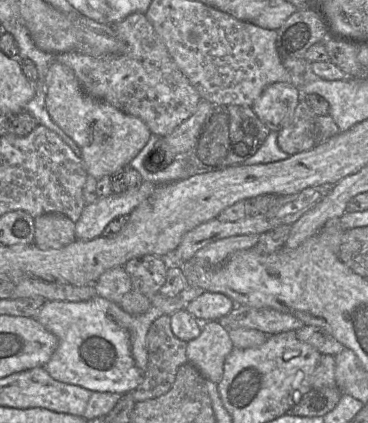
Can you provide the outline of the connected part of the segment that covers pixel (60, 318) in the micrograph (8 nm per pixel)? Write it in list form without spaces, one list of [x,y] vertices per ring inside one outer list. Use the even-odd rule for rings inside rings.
[[[189,286],[175,297],[166,297],[158,293],[150,297],[150,308],[139,315],[131,315],[117,303],[99,295],[88,301],[46,301],[34,318],[58,338],[58,346],[43,367],[53,379],[63,383],[78,385],[91,391],[128,393],[144,379],[148,363],[146,336],[151,323],[162,315],[171,316],[173,313],[185,309],[203,292],[205,291],[201,288]]]

